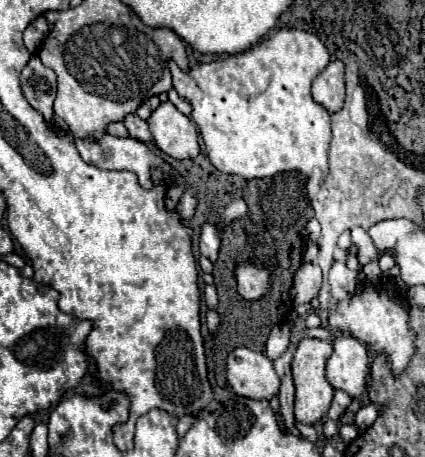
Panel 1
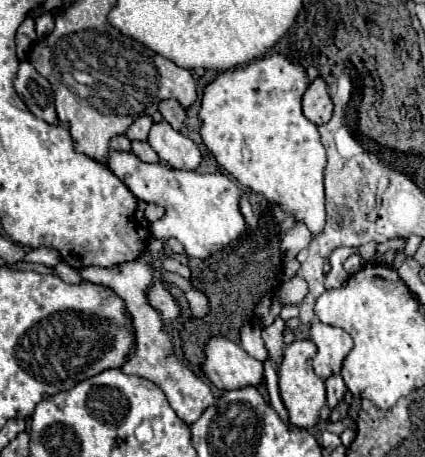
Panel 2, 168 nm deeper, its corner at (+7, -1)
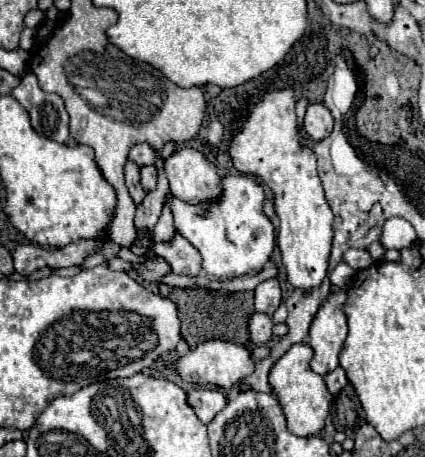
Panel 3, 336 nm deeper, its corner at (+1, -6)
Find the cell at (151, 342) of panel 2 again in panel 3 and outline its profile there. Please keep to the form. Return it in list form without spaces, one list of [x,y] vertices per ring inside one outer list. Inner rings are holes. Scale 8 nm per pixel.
[[[195,388],[187,392],[189,404],[195,410],[197,418],[203,424],[209,424],[227,404],[227,398],[223,396],[221,390],[211,390],[211,388]]]

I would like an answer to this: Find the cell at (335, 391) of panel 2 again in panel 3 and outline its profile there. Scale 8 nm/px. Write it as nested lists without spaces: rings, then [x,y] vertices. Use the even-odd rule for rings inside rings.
[[[337,366],[335,370],[331,370],[327,376],[325,376],[325,382],[327,382],[327,388],[329,392],[335,396],[345,384],[347,384],[347,376],[345,376],[345,370],[341,366]]]

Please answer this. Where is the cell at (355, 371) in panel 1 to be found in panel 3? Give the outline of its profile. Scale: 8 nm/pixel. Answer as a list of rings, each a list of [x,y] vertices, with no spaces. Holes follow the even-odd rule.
[[[333,290],[323,306],[319,306],[309,328],[309,346],[315,352],[311,358],[311,370],[321,376],[339,366],[339,352],[347,338],[347,316],[343,312],[345,300],[345,290]]]

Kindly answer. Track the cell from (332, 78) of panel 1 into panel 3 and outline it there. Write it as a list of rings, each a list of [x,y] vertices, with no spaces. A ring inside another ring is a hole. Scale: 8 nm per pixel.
[[[309,104],[303,126],[305,126],[305,132],[307,132],[309,140],[319,142],[319,140],[323,140],[323,138],[327,138],[331,134],[333,116],[323,104]]]

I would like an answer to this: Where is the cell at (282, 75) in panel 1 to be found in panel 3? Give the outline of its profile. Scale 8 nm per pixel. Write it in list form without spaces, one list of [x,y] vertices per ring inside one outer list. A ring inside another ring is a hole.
[[[269,90],[251,108],[243,128],[233,136],[231,158],[239,172],[257,176],[275,194],[279,216],[277,246],[283,256],[285,282],[309,294],[327,276],[333,238],[333,212],[317,176],[317,158],[309,146],[299,144],[295,100],[291,90]]]

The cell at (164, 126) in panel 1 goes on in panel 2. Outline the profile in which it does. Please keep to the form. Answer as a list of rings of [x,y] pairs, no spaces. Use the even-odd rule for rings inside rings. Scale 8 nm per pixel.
[[[165,119],[153,123],[147,141],[157,151],[159,159],[169,163],[173,169],[189,171],[197,169],[197,165],[201,163],[201,153],[197,145],[189,137],[175,131]]]

